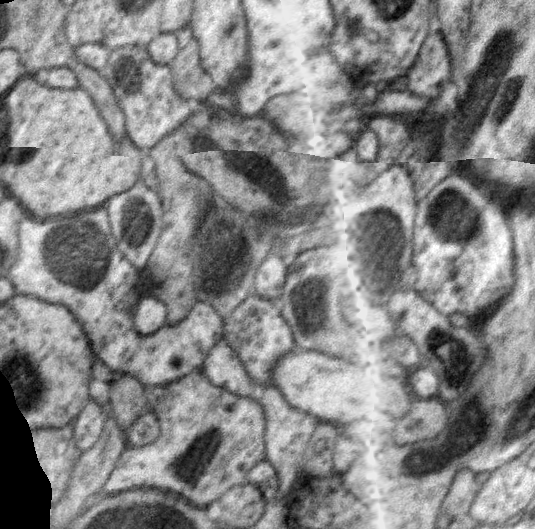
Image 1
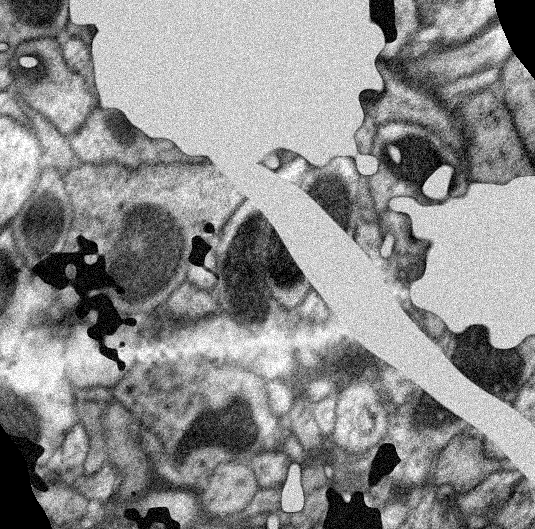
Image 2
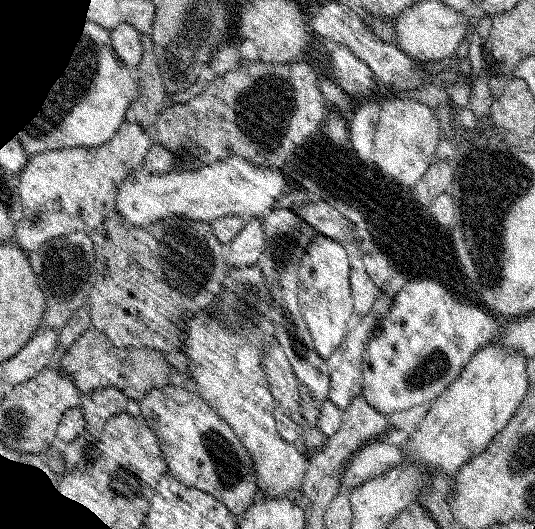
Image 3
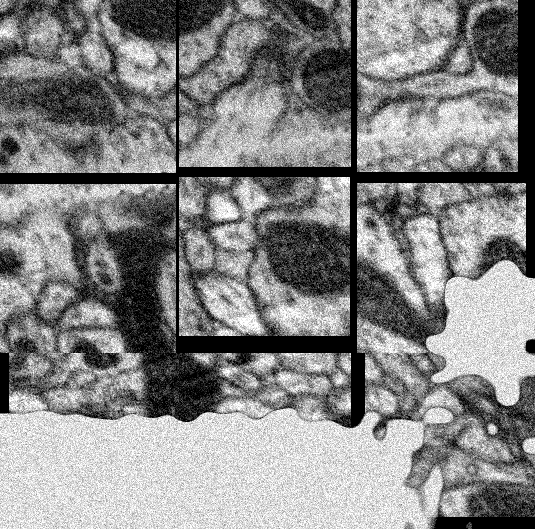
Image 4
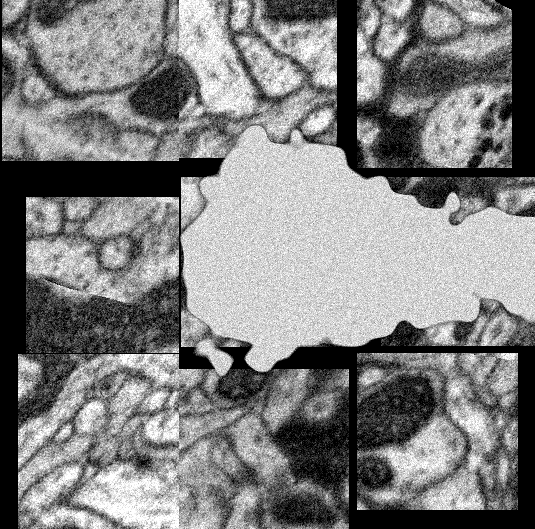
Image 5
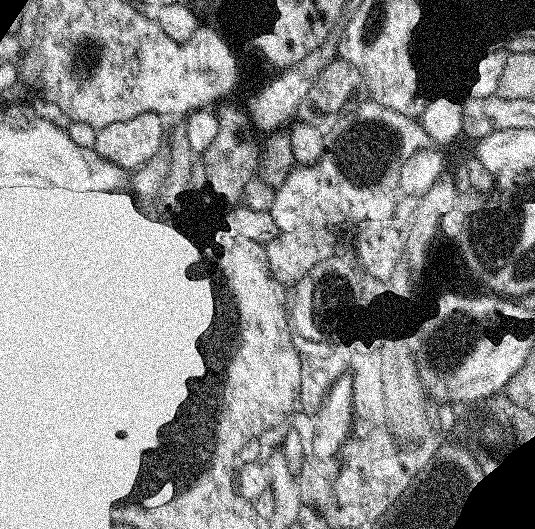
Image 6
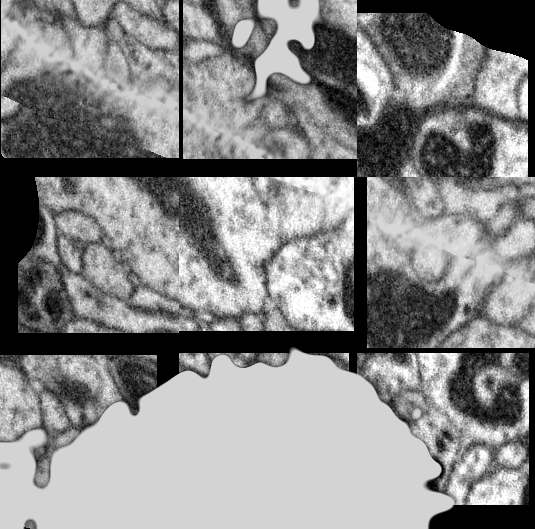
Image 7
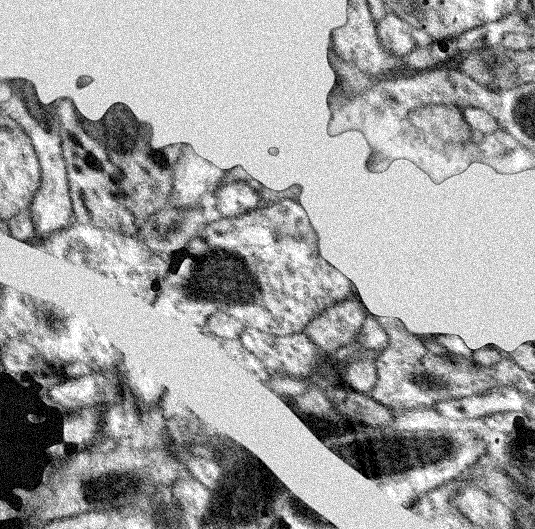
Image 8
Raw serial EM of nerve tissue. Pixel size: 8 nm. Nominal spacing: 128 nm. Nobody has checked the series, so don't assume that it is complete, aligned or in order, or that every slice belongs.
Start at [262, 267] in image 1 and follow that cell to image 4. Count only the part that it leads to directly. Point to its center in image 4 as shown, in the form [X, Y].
[236, 237]

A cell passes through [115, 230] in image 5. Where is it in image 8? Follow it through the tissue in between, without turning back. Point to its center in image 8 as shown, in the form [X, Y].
[447, 122]

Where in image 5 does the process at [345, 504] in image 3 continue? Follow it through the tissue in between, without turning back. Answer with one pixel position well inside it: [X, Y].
[54, 487]

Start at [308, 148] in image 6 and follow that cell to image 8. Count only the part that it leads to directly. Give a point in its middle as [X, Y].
[234, 199]

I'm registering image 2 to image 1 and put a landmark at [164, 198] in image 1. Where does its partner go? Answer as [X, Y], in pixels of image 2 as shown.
[78, 197]

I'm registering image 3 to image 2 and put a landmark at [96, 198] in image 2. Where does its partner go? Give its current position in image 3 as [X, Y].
[117, 298]

